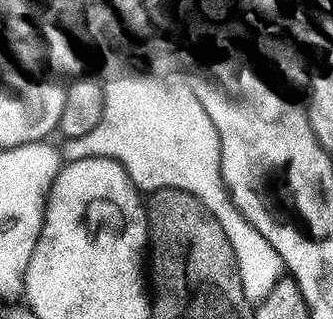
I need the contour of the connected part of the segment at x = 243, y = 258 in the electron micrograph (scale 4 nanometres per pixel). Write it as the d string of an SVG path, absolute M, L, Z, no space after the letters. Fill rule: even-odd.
M147 41L144 45L139 45L135 49L135 54L128 61L120 63L116 69L111 69L107 73L107 77L102 78L103 83L103 106L101 107L101 120L97 123L97 127L93 127L93 131L89 131L89 135L81 135L80 137L72 137L64 140L61 145L61 153L67 161L76 161L77 159L85 159L86 157L108 157L117 163L121 163L121 167L125 167L125 171L131 176L131 182L136 187L144 187L143 185L151 185L150 187L164 187L167 189L180 189L181 191L189 191L189 195L197 195L197 199L201 199L201 203L205 203L205 207L209 207L209 211L213 211L213 215L217 219L217 223L221 223L221 227L225 227L225 235L229 235L229 243L233 243L233 251L237 255L237 267L241 271L241 287L245 291L247 300L252 303L258 303L265 299L265 295L269 295L269 291L273 291L273 287L278 283L280 277L284 276L285 270L283 260L277 255L277 251L273 251L273 247L269 242L257 232L250 223L245 219L245 215L231 201L231 194L227 192L227 184L223 182L221 175L221 155L219 154L219 140L217 139L217 131L213 127L213 123L209 123L209 115L205 115L205 111L201 107L201 103L197 103L197 99L193 95L193 91L187 86L187 78L184 70L175 66L175 61L171 58L171 49L167 45L162 45L159 41Z

